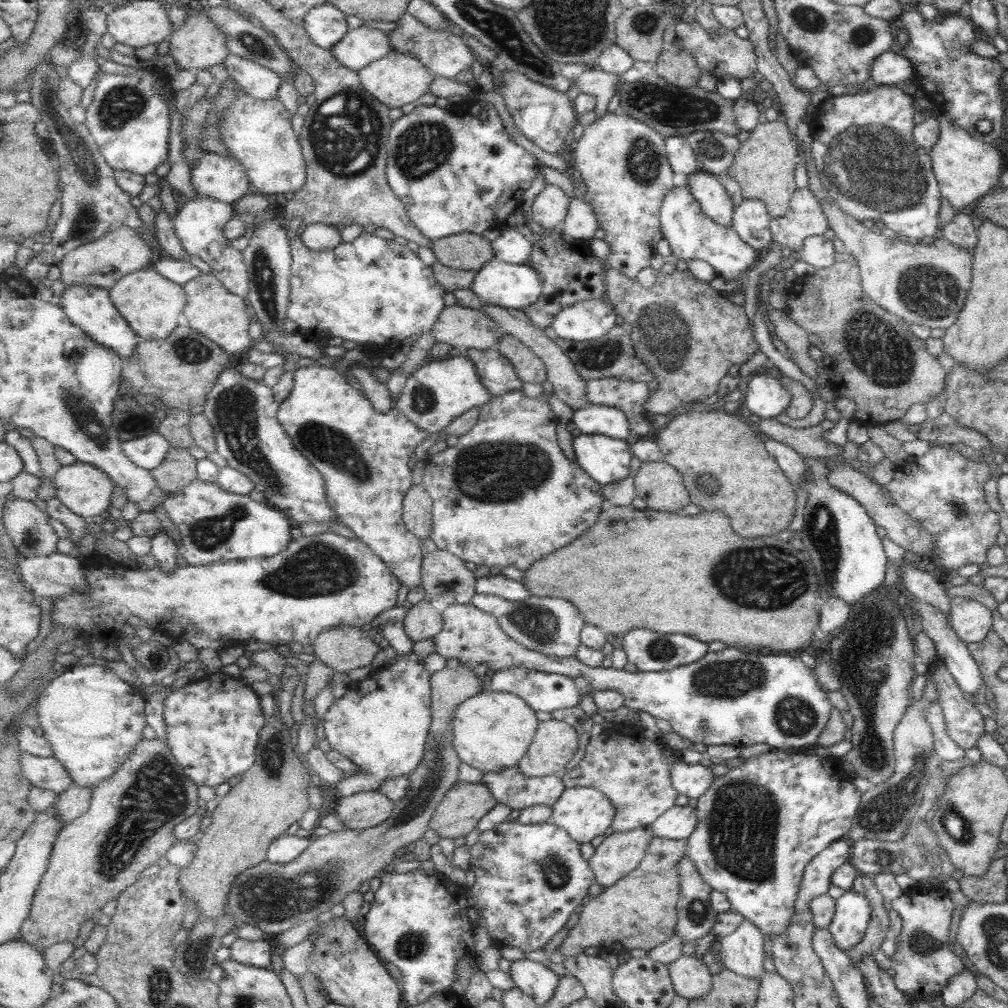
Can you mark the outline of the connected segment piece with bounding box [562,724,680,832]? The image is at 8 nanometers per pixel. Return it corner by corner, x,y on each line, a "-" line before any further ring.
625,724
622,730
618,734
608,729
592,736
582,760
573,770
562,774
567,787
598,788
613,801
617,809
611,826
614,832
627,832
644,825
652,825
676,806
680,793
673,785
673,763
664,758
663,750
667,746
663,741
645,739
640,724

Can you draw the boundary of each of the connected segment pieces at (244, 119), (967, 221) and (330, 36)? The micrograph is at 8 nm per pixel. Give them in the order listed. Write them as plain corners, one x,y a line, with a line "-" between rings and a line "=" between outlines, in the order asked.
241,87
237,92
235,104
225,109
225,118
221,120
221,137
228,146
229,152
232,152
245,165
251,184
260,194
275,198
285,192
299,192
305,186
308,179
308,161
305,160
300,137
295,136
295,130
291,126
291,113
280,99
257,100
=
956,211
949,222
940,226
937,240
968,250
977,242
976,227
976,221
969,212
=
331,3
313,8
305,16
305,29
315,44
328,49
339,44
350,30
345,13

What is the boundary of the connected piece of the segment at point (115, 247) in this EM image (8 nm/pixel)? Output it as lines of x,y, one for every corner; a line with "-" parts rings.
121,225
105,237
69,252
58,265
65,285
93,285
110,289
124,276
150,267
156,257
157,252
149,246
141,232
129,225

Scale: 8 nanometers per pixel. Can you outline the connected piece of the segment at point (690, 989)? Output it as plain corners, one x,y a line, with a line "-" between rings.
683,955
669,965
677,994
691,1000
708,994
712,979
708,967
699,958

